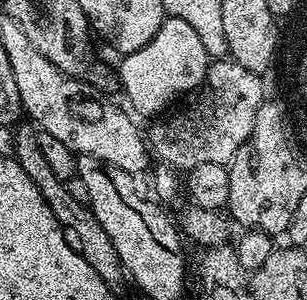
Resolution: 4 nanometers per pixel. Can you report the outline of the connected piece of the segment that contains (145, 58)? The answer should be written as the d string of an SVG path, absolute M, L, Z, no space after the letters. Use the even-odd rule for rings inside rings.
M171 16L165 17L158 32L154 32L154 40L150 40L150 44L123 55L119 61L118 86L124 89L124 94L128 97L127 105L137 115L152 114L151 116L163 115L173 105L171 102L175 98L188 93L191 95L197 88L203 87L210 65L208 53L198 32L194 32L194 28L186 24L186 20Z

